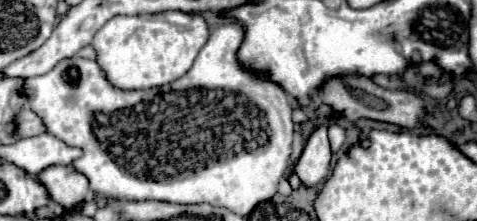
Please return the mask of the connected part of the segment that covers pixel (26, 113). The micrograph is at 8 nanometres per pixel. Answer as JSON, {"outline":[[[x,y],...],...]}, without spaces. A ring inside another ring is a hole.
{"outline":[[[25,108],[23,112],[19,112],[17,116],[17,134],[19,136],[29,138],[29,136],[39,136],[43,132],[45,132],[45,124],[31,108]]]}

